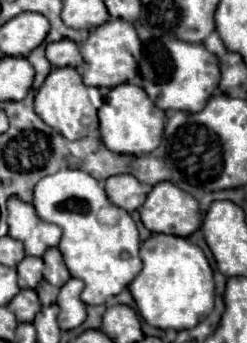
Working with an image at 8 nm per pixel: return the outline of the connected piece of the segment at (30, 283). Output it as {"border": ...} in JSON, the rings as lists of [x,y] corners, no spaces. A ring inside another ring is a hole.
{"border":[[[26,256],[16,266],[16,270],[18,270],[18,284],[20,284],[20,288],[36,288],[36,284],[42,280],[44,262],[42,262],[42,258]]]}

